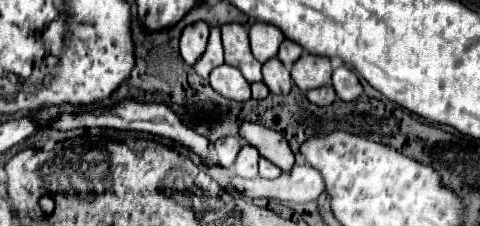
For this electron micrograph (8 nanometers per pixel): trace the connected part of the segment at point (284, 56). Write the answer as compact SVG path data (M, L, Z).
M284 40L282 44L280 44L280 50L278 50L278 60L290 70L292 68L292 64L302 56L302 46L298 46L298 44L294 44L292 40Z

